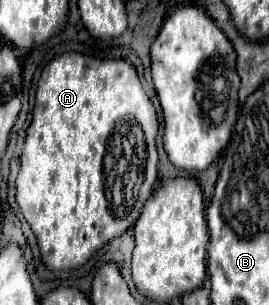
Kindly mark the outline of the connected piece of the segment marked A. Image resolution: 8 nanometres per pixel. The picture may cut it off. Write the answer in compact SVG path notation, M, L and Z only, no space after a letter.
M63 53L49 61L35 93L33 121L21 153L17 203L37 237L41 259L49 269L73 269L109 239L135 225L157 181L157 113L141 89L135 67L125 59L95 59L83 53Z

